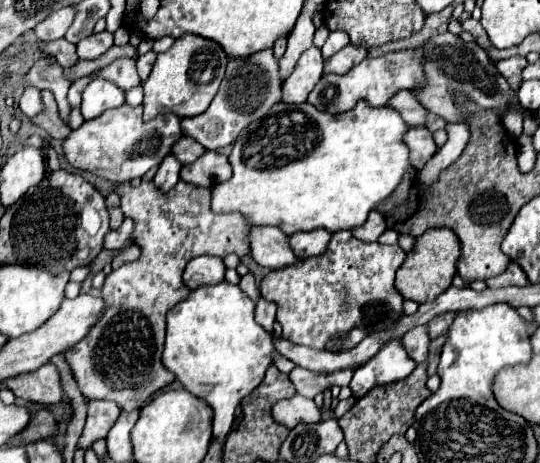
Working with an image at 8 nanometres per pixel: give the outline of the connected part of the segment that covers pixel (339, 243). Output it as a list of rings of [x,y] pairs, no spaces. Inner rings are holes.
[[[336,231],[336,235],[332,235],[328,243],[328,249],[322,255],[302,259],[300,263],[294,263],[292,267],[282,267],[280,271],[270,271],[260,283],[260,293],[264,299],[278,305],[276,319],[280,321],[280,325],[284,325],[284,339],[296,345],[322,349],[332,337],[348,333],[354,327],[368,329],[370,333],[384,331],[392,327],[392,323],[396,323],[400,315],[404,315],[404,297],[394,289],[394,275],[404,259],[406,253],[398,245],[364,243],[352,237],[350,231]]]

